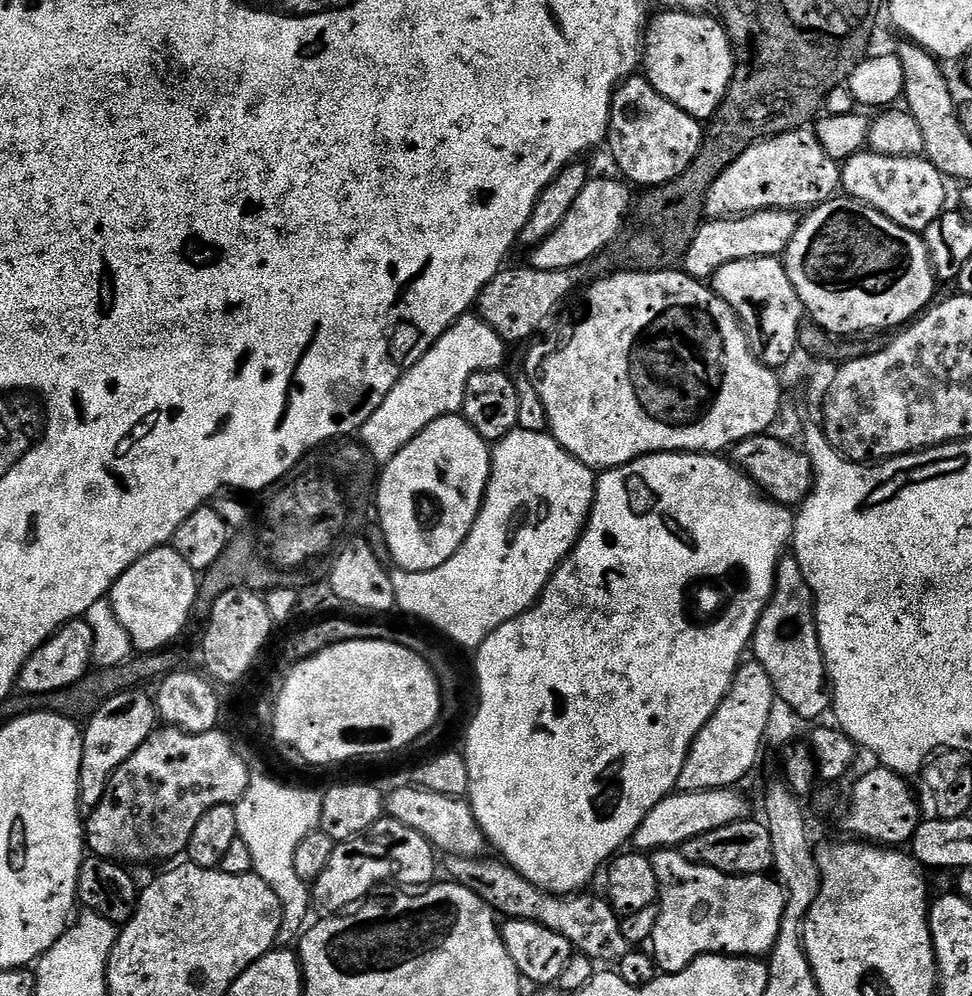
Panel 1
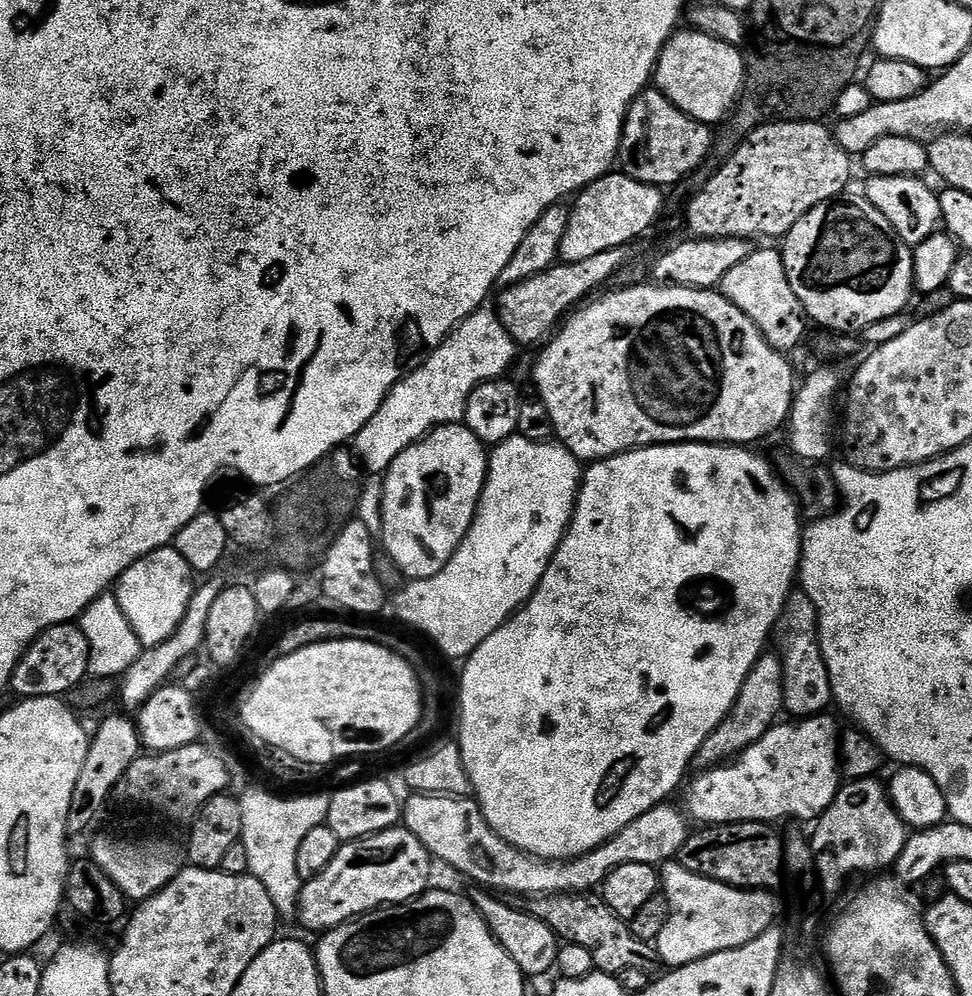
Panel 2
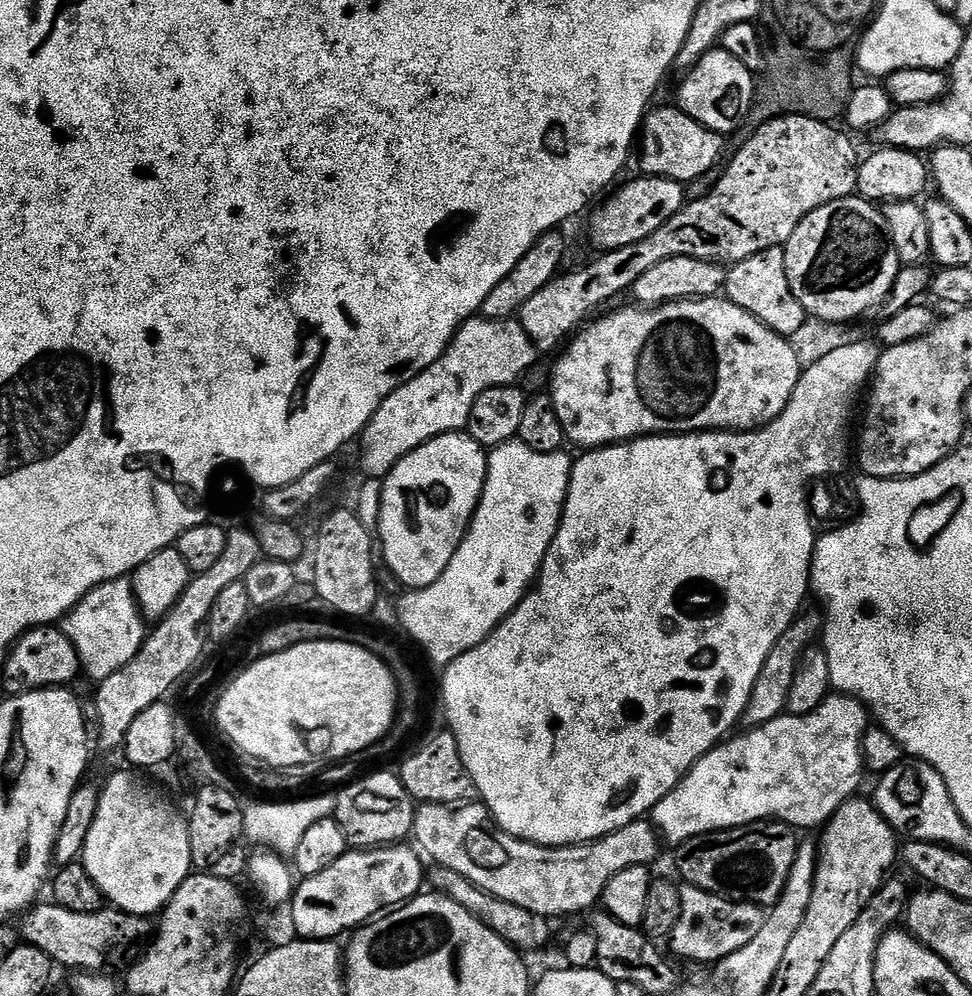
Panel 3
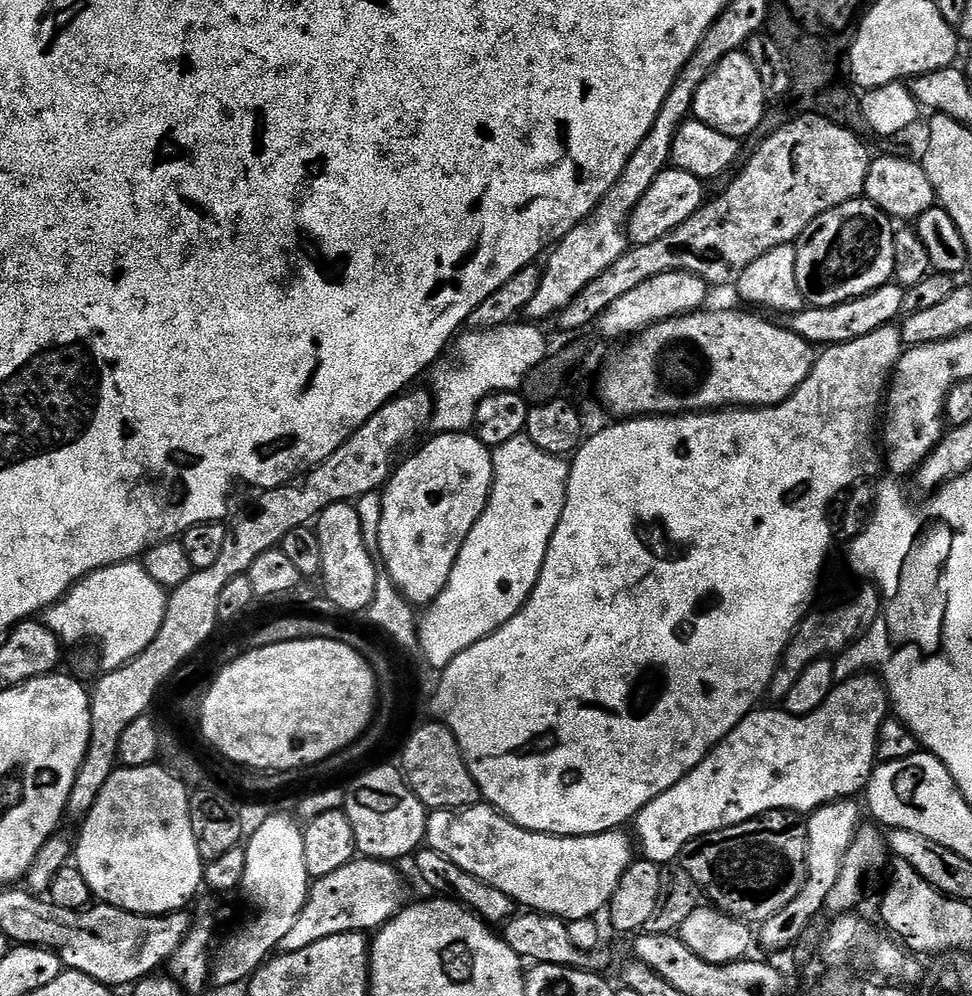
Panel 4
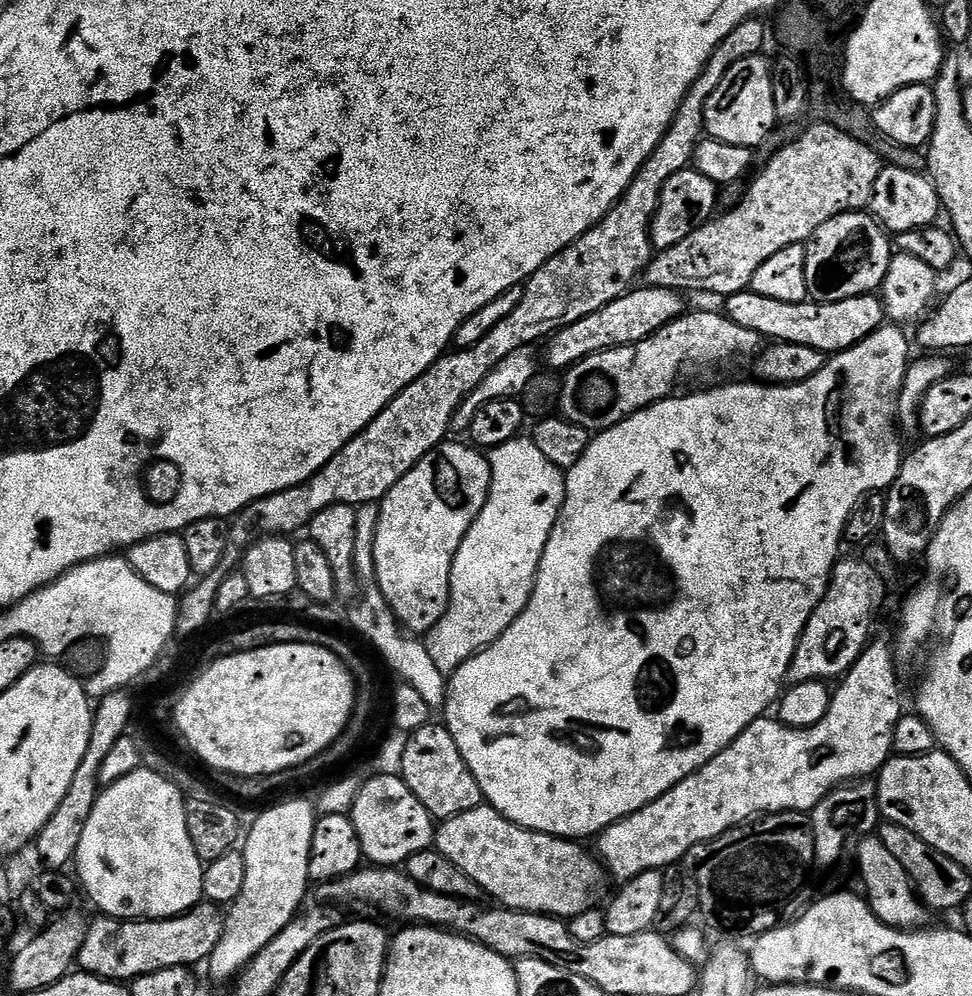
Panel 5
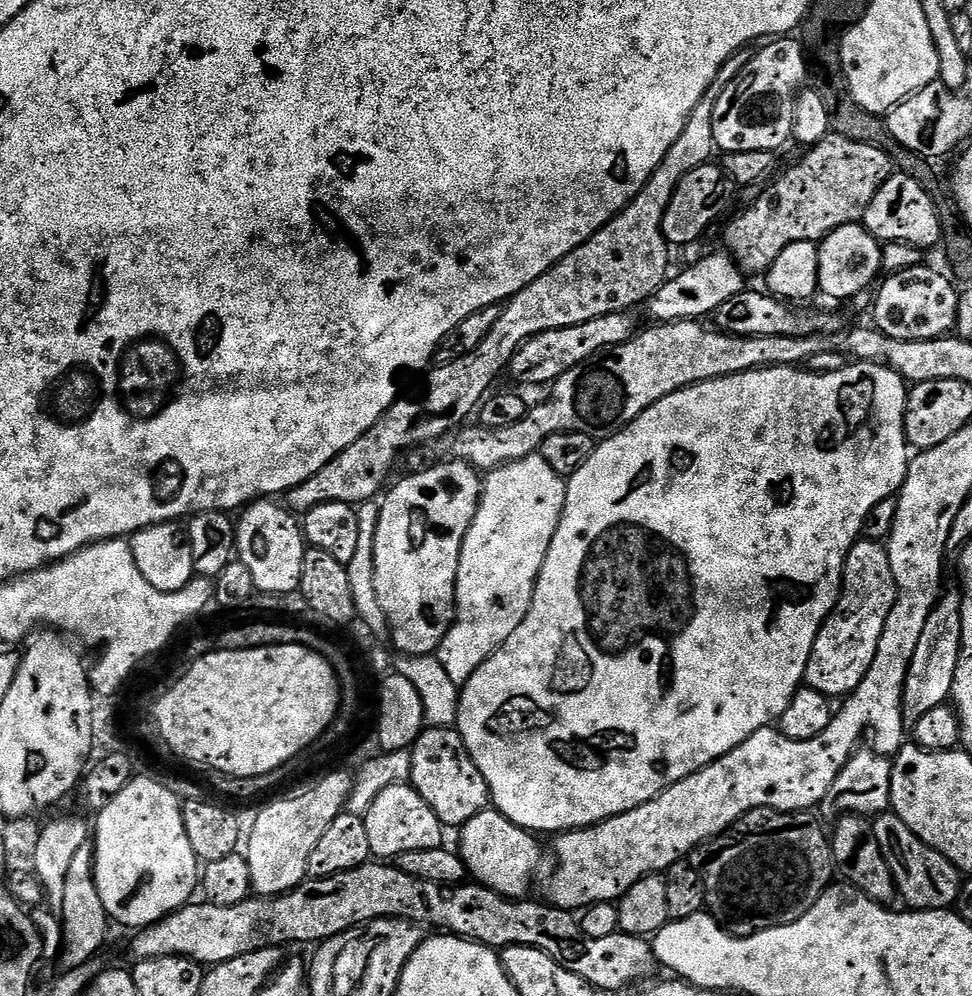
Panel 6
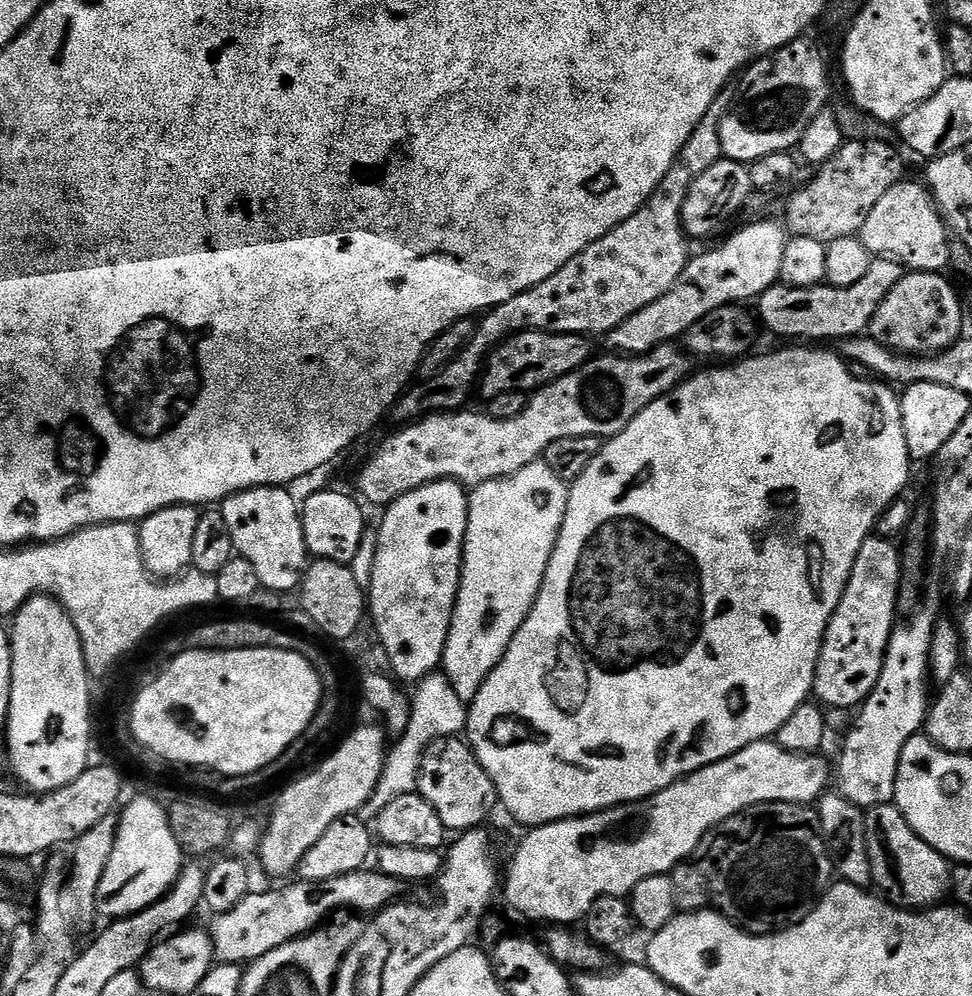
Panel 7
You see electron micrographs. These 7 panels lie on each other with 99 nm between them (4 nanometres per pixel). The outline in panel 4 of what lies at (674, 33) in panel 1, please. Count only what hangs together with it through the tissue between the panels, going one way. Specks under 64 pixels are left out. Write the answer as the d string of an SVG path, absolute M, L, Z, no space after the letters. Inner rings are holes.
M741 50L722 58L710 78L698 86L698 94L694 94L692 116L722 134L745 138L763 122L764 104L766 105L766 97L762 78L754 62L750 62L747 51Z

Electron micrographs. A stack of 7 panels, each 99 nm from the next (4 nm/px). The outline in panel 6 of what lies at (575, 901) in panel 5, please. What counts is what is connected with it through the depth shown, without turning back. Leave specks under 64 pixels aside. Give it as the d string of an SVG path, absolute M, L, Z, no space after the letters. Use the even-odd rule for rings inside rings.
M490 806L482 814L474 814L474 818L459 829L458 836L459 854L475 883L509 898L524 898L531 893L528 891L540 864L540 844L528 829L510 823L495 807Z

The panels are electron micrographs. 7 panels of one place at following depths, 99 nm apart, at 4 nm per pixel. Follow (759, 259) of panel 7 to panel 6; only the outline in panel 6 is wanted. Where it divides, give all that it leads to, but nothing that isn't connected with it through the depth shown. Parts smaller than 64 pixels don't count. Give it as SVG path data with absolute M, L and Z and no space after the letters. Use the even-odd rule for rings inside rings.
M731 255L708 256L697 264L689 266L685 272L673 275L664 281L656 295L647 301L646 309L660 322L675 322L678 320L700 320L704 316L711 317L726 302L726 298L734 298L734 294L745 291L745 273Z

